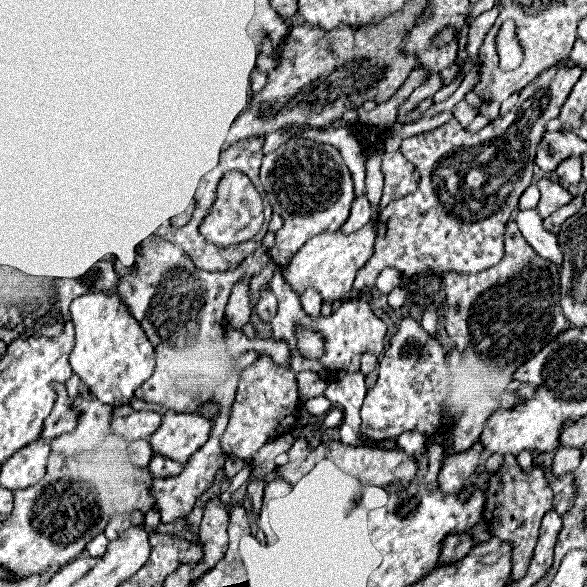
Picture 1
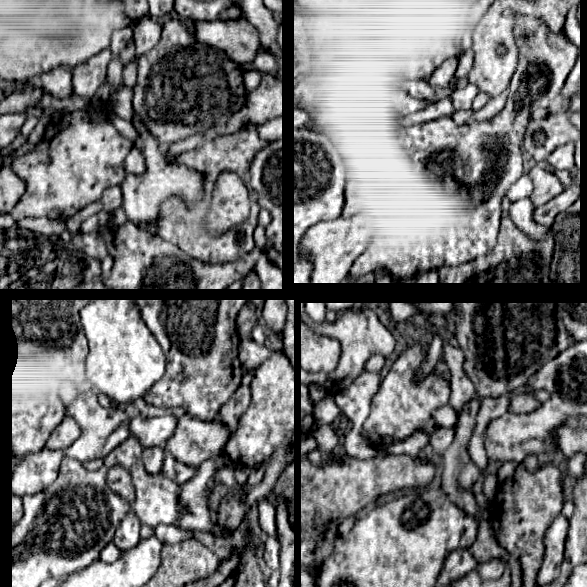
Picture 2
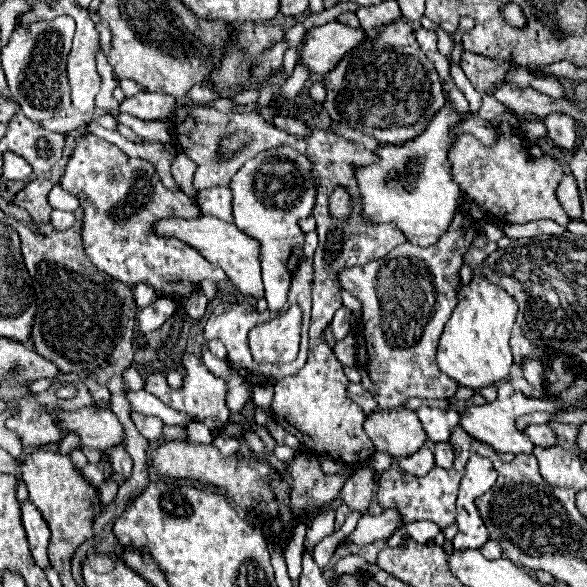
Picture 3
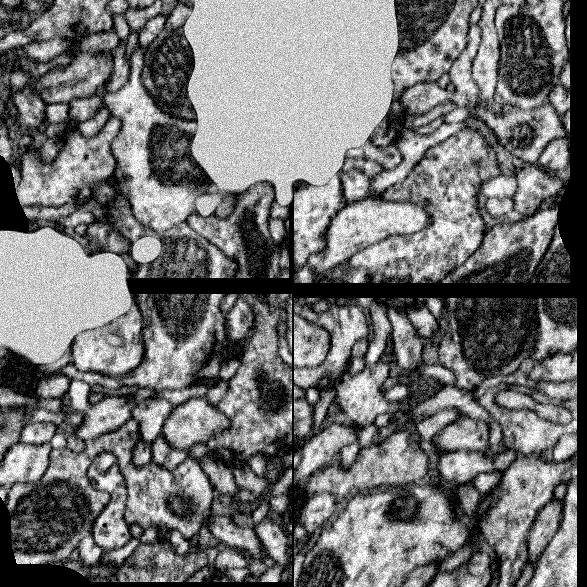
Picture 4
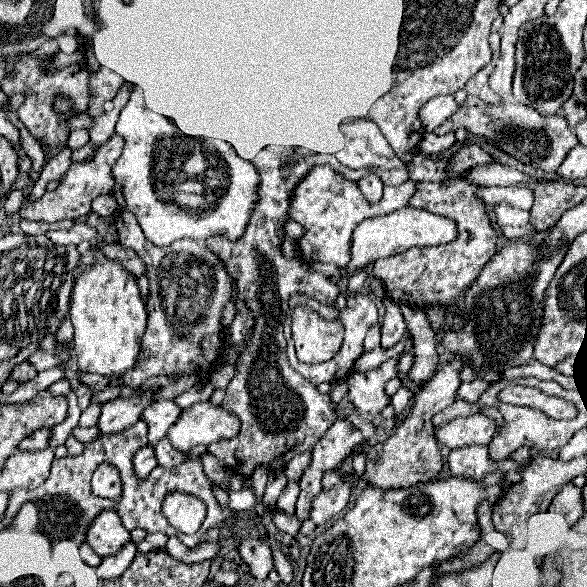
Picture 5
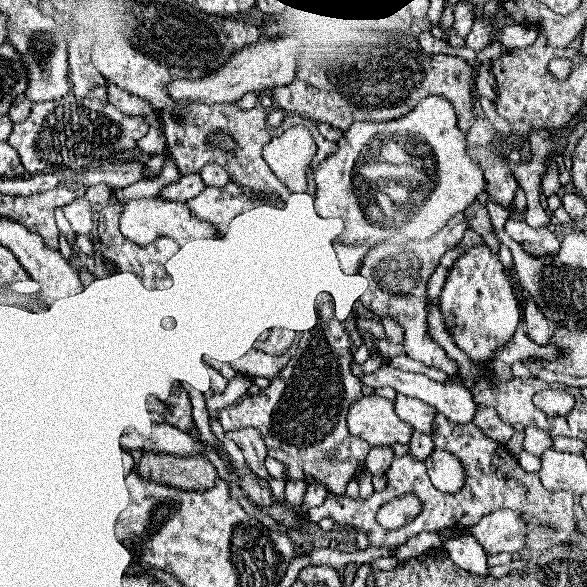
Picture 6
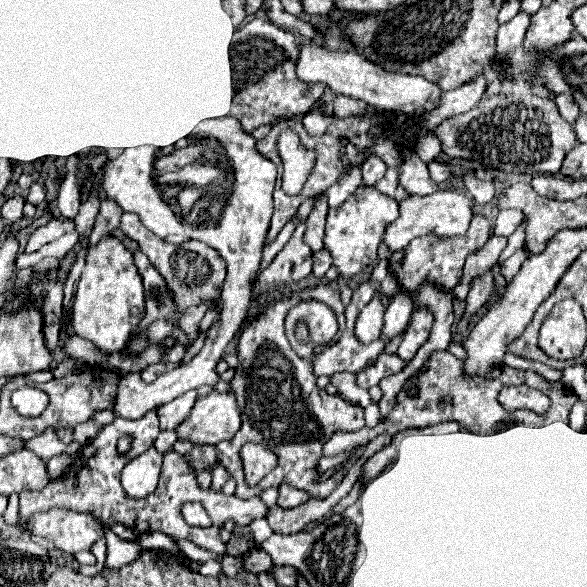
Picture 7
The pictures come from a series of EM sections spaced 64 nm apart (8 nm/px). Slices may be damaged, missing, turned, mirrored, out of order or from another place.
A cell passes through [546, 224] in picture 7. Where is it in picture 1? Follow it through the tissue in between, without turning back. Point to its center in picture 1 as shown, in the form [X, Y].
[552, 196]

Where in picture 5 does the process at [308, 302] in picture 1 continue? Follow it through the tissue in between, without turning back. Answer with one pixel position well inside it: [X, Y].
[330, 208]

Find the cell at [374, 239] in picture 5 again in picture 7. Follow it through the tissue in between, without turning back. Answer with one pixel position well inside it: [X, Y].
[446, 212]

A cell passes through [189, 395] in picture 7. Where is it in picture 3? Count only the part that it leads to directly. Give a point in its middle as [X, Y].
[436, 423]

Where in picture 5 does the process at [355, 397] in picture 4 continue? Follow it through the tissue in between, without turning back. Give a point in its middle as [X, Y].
[366, 392]

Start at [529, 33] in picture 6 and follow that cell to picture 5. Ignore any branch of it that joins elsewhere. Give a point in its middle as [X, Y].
[51, 47]

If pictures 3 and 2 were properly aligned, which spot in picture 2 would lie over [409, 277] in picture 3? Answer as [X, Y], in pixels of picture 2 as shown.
[165, 272]

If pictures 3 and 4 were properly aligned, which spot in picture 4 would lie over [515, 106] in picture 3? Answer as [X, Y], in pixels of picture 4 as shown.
[66, 90]

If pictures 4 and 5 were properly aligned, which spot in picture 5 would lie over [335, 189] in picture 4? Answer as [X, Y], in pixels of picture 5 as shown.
[352, 200]

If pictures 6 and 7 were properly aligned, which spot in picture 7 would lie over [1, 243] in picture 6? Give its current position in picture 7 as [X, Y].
[585, 243]

